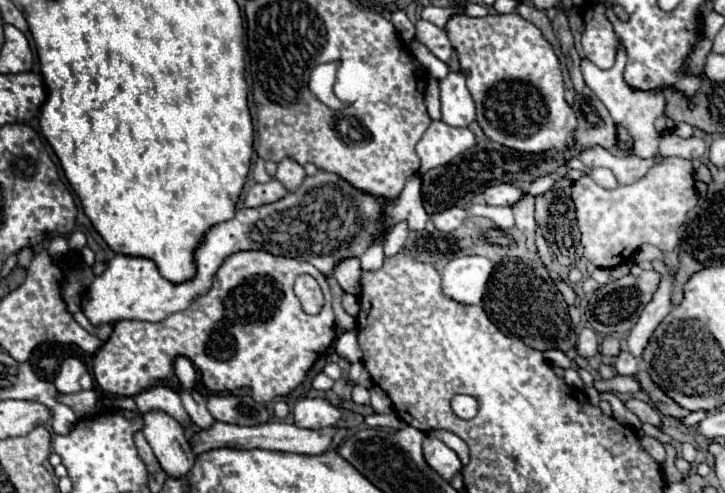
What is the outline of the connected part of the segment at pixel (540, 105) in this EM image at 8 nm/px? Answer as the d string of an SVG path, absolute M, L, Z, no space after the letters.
M456 2L454 8L458 8L458 12L448 20L446 34L458 52L460 70L466 74L468 90L476 102L476 114L478 114L476 120L482 132L490 140L526 154L542 154L552 148L568 150L574 144L576 114L564 100L564 78L560 62L552 46L544 40L542 32L516 12L470 18L466 16L462 4Z

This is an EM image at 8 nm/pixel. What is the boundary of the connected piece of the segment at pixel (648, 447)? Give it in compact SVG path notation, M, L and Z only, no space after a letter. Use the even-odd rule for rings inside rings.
M642 436L640 438L640 442L642 442L642 446L644 446L644 450L658 462L658 464L662 464L664 462L664 458L666 458L666 452L664 452L664 446L662 446L662 442L658 442L656 438L652 438L652 436Z

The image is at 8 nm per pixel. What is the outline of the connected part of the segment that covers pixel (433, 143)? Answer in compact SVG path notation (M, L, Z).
M432 122L420 142L416 144L416 154L420 158L420 174L430 168L448 164L452 158L476 144L474 134L468 128L452 128L444 122Z

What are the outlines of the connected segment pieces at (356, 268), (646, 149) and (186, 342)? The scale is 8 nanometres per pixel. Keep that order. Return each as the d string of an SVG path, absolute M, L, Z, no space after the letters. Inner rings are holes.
M358 258L342 260L334 272L334 278L344 292L358 296L360 294L360 260Z
M624 48L618 52L616 64L610 70L602 70L600 72L600 80L584 80L586 86L602 100L602 104L608 108L612 120L616 126L624 126L633 139L630 147L636 149L636 155L640 158L650 158L658 152L658 142L660 142L660 134L654 128L654 120L664 114L664 94L662 90L632 90L626 82L624 82L624 64L626 64L626 52Z
M236 252L228 256L216 272L210 292L196 298L190 308L168 316L164 322L116 322L108 342L94 356L94 378L98 386L110 394L136 396L156 382L170 380L174 358L186 356L200 370L202 382L208 390L232 392L236 388L248 386L252 388L252 396L256 402L268 404L278 396L290 394L298 384L302 384L306 372L318 360L320 352L326 352L330 348L334 338L336 332L334 312L330 306L330 286L312 264L304 260L272 256L268 252ZM298 274L312 274L324 292L324 306L316 316L306 314L294 294L294 280Z

